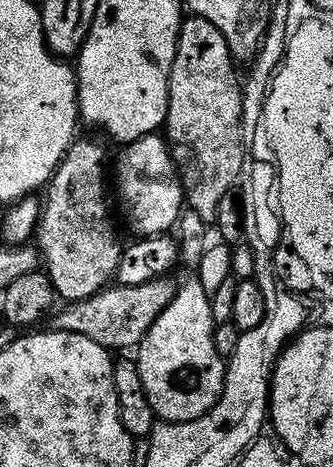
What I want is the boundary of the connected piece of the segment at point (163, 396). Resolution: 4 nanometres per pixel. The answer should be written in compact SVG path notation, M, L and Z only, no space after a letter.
M196 275L185 278L186 281L182 280L177 286L175 300L167 303L165 312L151 323L147 335L135 349L145 394L161 421L199 419L216 404L224 391L226 362L219 351L215 351L215 324L211 313L206 311L206 292Z

